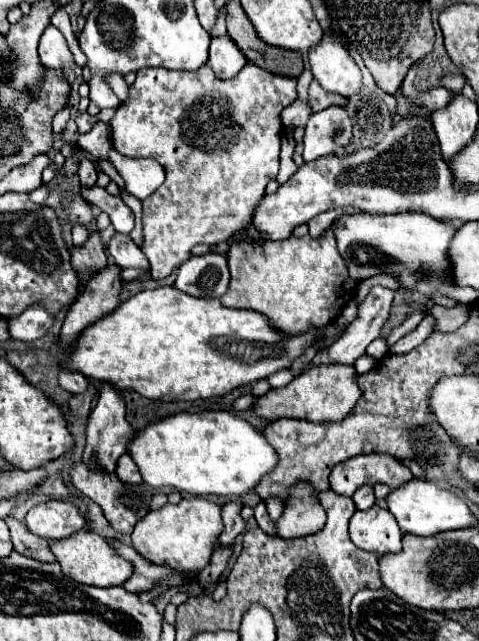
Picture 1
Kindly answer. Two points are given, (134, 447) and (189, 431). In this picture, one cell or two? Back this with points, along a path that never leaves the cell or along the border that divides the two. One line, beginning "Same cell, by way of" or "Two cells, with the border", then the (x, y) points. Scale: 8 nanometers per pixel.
Same cell, by way of (158, 427)

